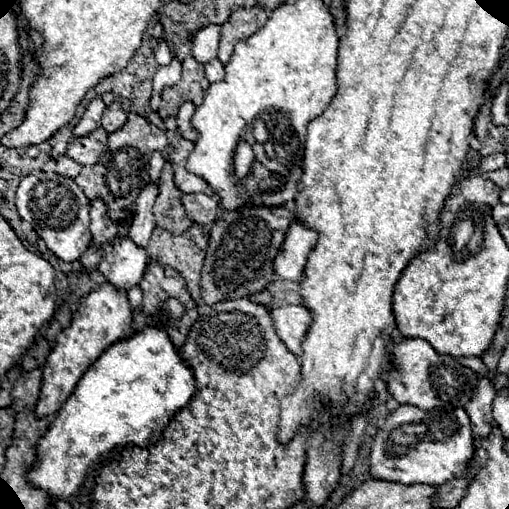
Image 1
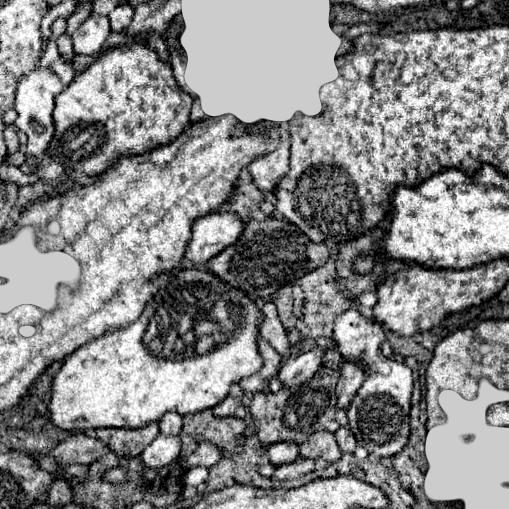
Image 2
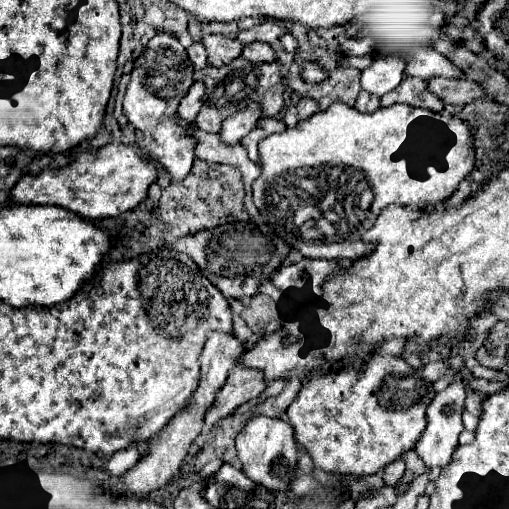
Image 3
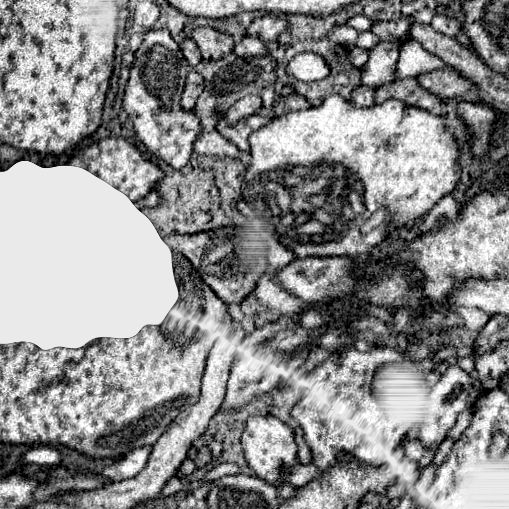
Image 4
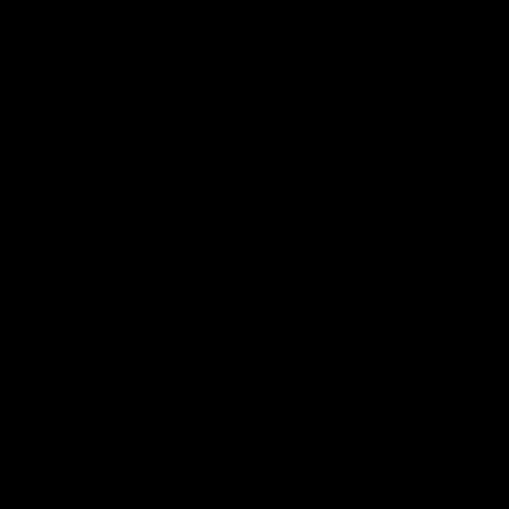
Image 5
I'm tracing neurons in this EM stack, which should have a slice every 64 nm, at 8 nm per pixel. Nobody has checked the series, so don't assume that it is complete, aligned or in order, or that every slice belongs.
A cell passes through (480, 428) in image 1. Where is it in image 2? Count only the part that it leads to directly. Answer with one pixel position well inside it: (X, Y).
(156, 14)

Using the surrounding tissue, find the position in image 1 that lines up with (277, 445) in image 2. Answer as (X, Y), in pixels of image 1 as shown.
(118, 120)

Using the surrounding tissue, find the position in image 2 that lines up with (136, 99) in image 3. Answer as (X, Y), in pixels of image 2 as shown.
(399, 386)

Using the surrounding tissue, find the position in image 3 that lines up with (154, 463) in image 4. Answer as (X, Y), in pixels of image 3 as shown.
(149, 460)

